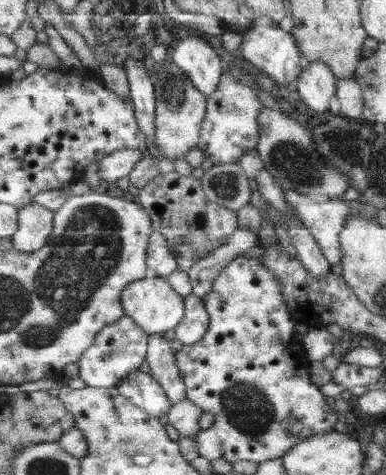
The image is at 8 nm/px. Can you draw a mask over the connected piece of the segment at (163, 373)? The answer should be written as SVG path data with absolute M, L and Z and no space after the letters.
M164 333L149 335L149 352L146 360L150 373L159 383L173 403L188 397L187 386L176 366L176 356L171 341L166 340Z

